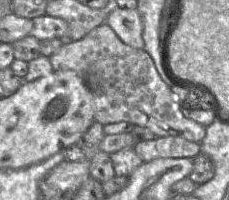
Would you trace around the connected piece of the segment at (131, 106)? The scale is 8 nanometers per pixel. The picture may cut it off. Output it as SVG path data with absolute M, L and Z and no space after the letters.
M106 23L94 28L80 40L64 43L49 59L53 71L71 70L83 77L93 94L95 104L94 119L96 122L102 125L128 122L132 125L147 127L157 137L181 137L197 143L204 139L206 127L183 116L178 103L172 97L171 88L161 80L149 54L144 49L133 48L123 43Z

